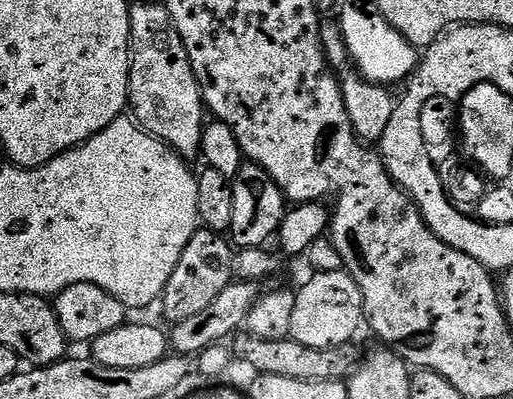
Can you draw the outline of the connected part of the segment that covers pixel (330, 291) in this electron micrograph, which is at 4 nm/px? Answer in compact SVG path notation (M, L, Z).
M344 269L337 271L321 271L313 275L301 288L295 291L295 310L291 313L291 329L289 338L299 341L299 345L307 345L310 349L331 349L335 345L353 343L357 330L363 327L363 308L361 306L361 290L359 285Z

